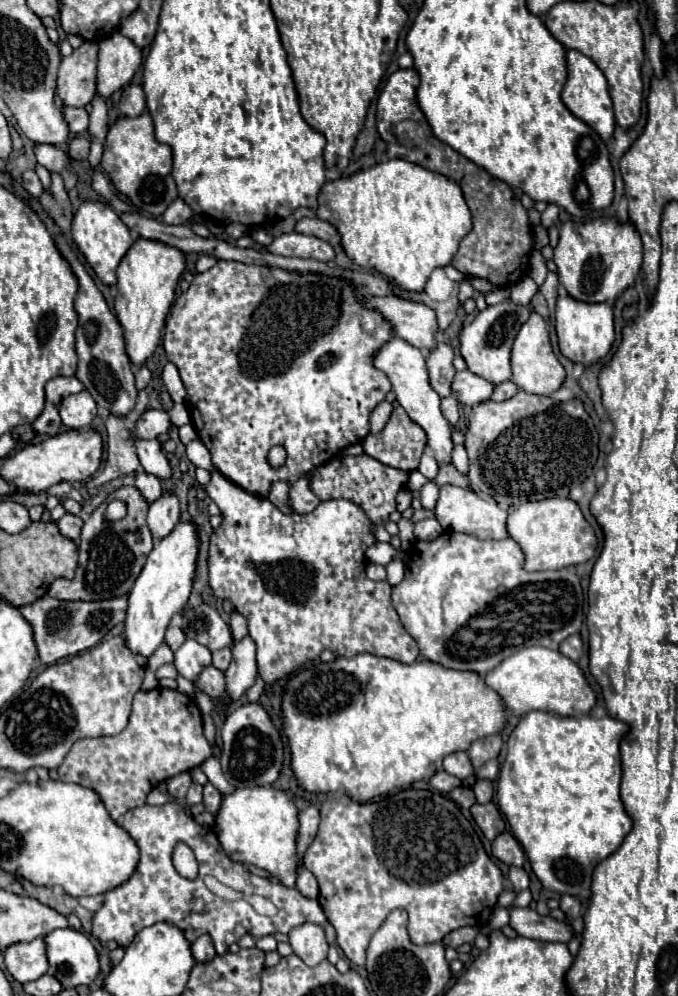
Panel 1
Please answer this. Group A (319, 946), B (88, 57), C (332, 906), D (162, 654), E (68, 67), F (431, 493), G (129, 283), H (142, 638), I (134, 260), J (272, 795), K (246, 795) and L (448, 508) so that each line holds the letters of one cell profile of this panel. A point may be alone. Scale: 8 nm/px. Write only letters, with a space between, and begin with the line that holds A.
A
B E
C
D
F
G I
H
J K
L

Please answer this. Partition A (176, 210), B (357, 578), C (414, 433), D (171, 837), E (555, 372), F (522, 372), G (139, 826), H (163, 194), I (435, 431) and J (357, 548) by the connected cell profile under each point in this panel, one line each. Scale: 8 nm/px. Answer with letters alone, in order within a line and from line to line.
A
B J
C
D G
E F
H
I

